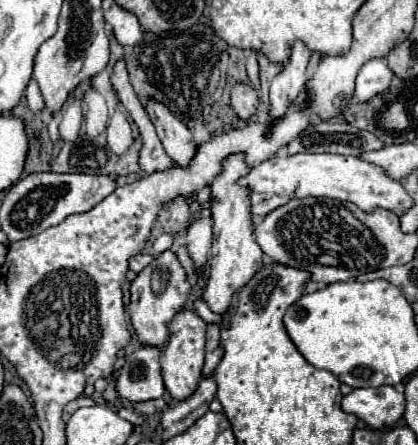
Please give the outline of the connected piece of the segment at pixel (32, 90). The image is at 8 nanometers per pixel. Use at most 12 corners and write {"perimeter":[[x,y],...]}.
{"perimeter":[[35,80],[25,90],[33,112],[45,108],[43,94]]}

